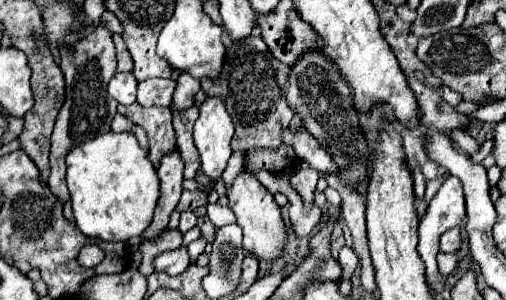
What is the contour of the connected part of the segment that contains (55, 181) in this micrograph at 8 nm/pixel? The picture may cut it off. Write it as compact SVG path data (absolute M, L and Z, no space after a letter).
M99 23L93 33L89 33L83 41L75 45L75 55L69 57L69 51L61 49L61 71L65 75L65 103L55 121L55 129L51 135L51 175L49 189L59 201L69 199L69 189L65 185L65 155L79 143L89 141L101 133L111 131L111 121L115 117L117 101L107 97L107 81L115 73L115 45L111 39L111 31Z

